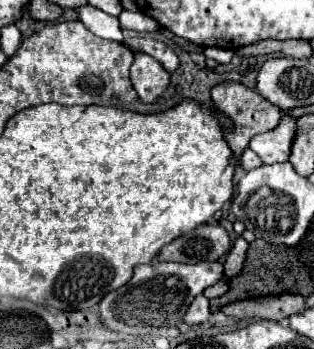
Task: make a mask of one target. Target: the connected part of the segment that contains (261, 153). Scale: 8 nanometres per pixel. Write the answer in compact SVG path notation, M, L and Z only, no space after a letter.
M282 115L280 125L272 131L260 133L250 141L250 149L266 163L284 163L292 153L292 137L296 137L296 117Z

